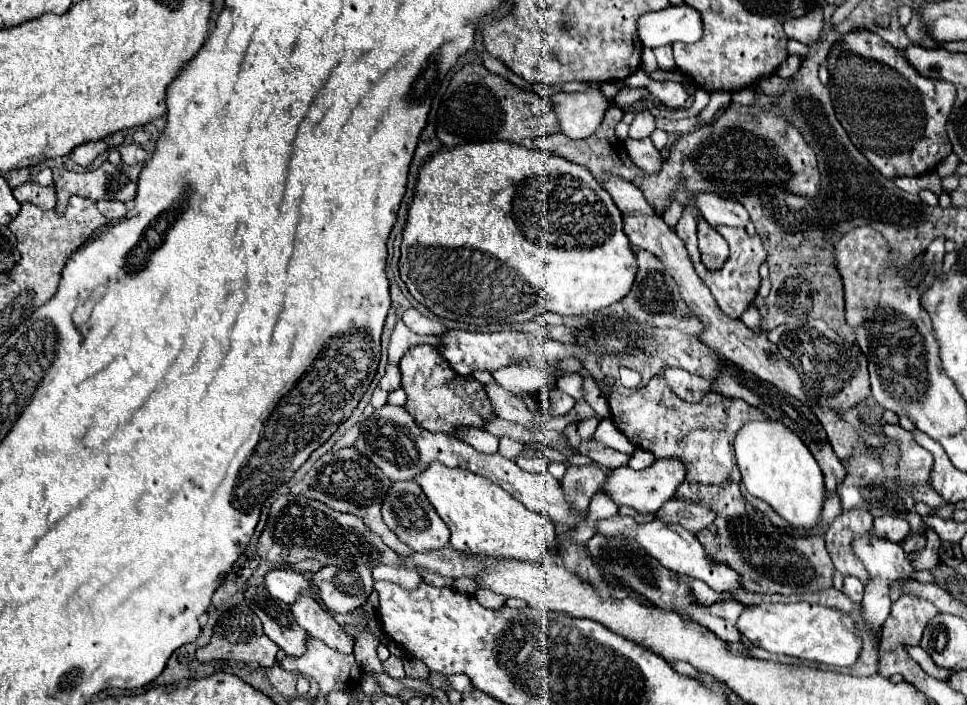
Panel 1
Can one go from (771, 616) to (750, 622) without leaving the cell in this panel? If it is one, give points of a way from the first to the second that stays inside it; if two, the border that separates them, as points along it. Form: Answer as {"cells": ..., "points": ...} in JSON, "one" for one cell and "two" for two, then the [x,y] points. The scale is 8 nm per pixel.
{"cells":"one","points":[[761,626]]}

